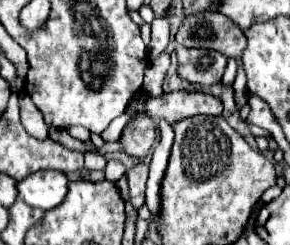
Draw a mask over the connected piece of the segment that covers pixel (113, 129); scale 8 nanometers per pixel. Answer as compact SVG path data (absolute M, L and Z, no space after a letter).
M129 107L126 111L128 111L128 113L124 112L122 115L114 119L114 121L112 121L112 123L110 123L106 130L101 134L104 142L111 142L120 137L120 133L134 114L134 111Z

